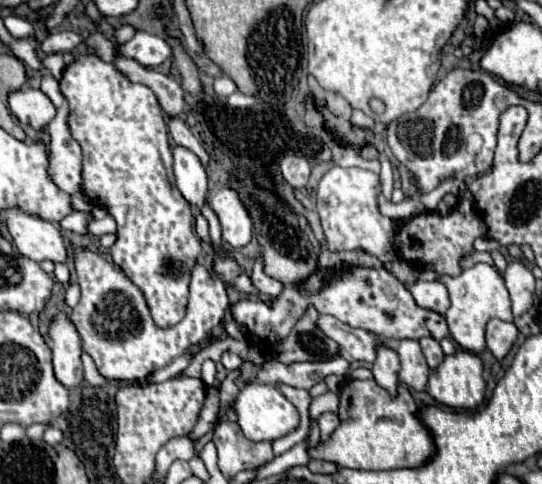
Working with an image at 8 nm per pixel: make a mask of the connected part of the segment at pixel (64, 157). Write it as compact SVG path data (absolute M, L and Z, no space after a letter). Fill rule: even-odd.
M46 73L42 79L40 89L50 97L50 101L56 107L56 117L48 125L50 129L50 175L54 183L66 191L66 193L76 193L80 191L80 159L82 151L76 139L72 139L68 131L68 101L64 99L58 81Z

